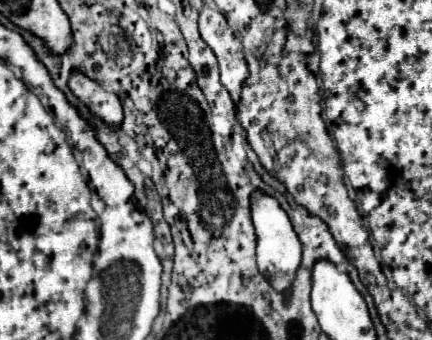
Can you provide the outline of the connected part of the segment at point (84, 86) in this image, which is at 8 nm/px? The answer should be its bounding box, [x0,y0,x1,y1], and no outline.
[68,72,124,128]

